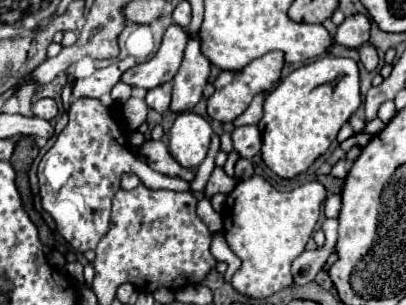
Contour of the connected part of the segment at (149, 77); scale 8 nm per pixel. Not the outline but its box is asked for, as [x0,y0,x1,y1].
[121,25,187,91]

